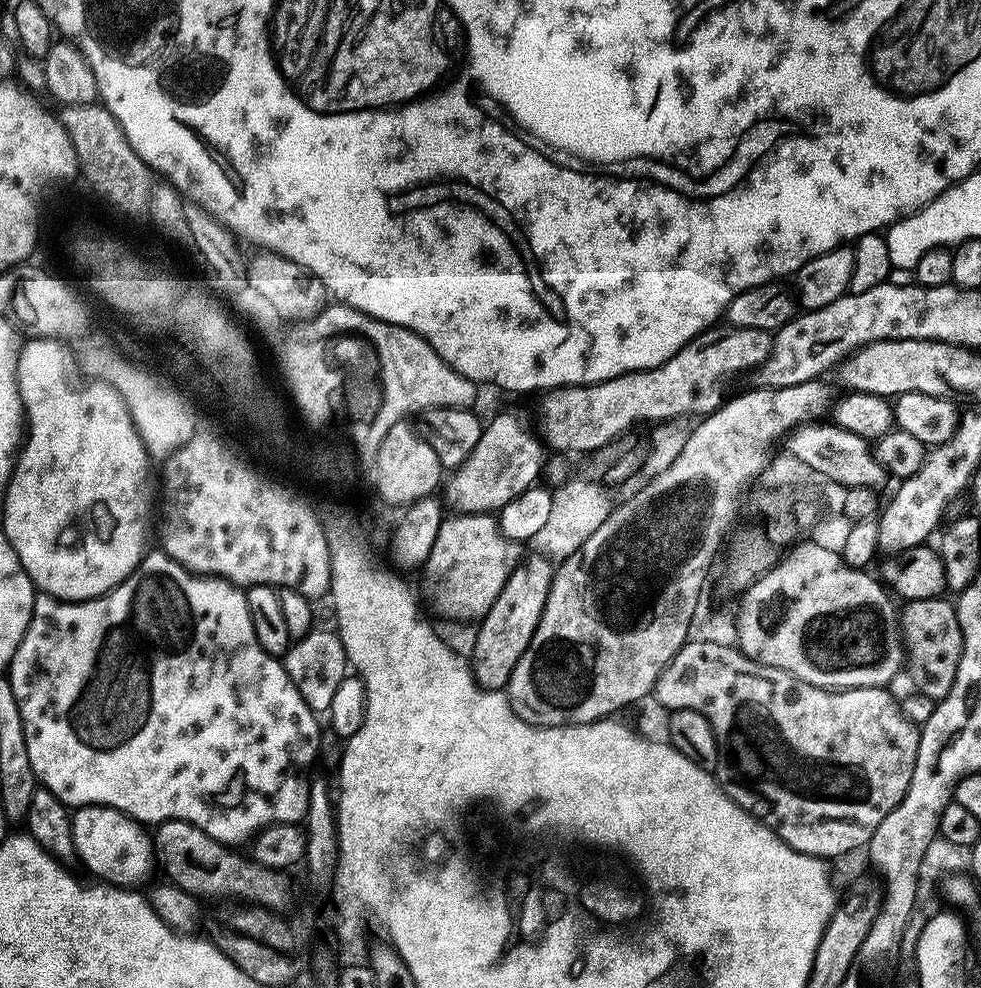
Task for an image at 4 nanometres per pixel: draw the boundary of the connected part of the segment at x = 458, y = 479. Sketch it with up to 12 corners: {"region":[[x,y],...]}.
{"region":[[512,412],[447,477],[459,513],[495,513],[537,483],[545,445]]}

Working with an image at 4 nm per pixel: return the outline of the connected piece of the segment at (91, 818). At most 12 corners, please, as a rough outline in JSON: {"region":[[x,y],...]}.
{"region":[[102,804],[71,817],[76,856],[117,886],[154,868],[149,833]]}

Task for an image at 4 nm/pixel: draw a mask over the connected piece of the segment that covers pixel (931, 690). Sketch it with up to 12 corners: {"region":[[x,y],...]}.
{"region":[[951,599],[907,601],[915,691],[950,694],[964,649]]}

